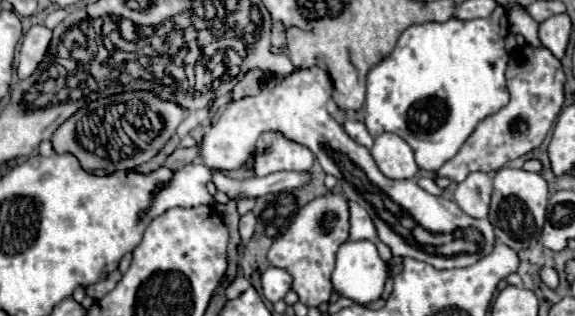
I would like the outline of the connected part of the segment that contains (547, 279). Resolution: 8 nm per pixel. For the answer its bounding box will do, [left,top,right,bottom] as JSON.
[539,267,559,289]

